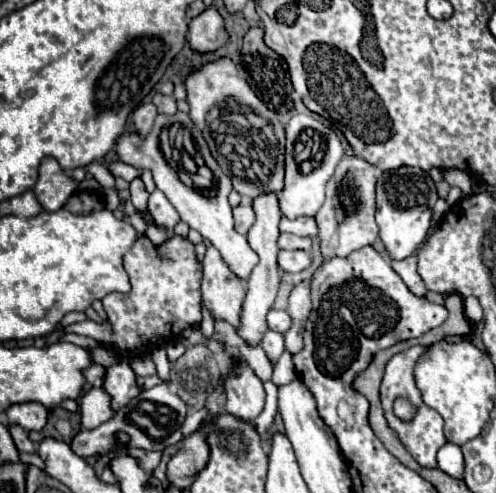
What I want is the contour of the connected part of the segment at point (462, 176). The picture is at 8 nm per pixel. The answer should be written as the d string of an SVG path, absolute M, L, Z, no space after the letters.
M446 170L444 172L444 180L450 184L450 186L456 186L462 190L462 198L470 196L472 194L472 184L470 184L470 176L464 172L464 170Z

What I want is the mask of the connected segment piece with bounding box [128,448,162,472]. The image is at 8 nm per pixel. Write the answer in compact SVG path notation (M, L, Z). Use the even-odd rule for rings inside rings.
M130 448L128 454L134 454L136 458L140 458L142 466L144 466L146 470L150 470L150 472L160 464L160 458L162 458L162 452L160 452L160 450L148 452L148 450L142 450L142 448Z

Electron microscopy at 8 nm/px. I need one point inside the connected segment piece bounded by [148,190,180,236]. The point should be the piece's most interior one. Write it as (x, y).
(162, 211)

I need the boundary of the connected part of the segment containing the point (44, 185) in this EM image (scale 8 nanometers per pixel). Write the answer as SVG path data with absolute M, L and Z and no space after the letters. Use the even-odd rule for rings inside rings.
M44 158L40 164L40 176L34 186L34 194L46 212L56 212L78 190L78 180L68 176L56 158Z

